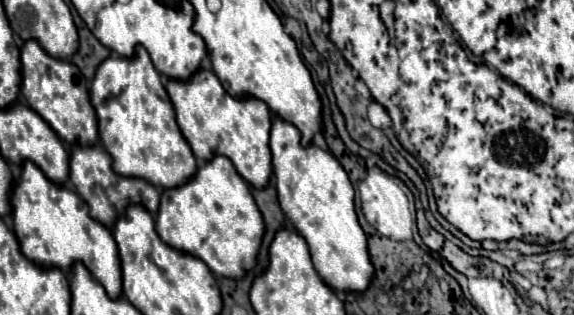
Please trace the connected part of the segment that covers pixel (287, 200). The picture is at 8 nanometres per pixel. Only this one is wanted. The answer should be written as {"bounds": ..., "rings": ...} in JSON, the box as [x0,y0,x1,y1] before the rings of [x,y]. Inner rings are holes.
{"bounds":[269,115,373,291],"rings":[[[277,115],[271,119],[269,147],[281,209],[307,241],[313,265],[321,279],[337,291],[365,291],[373,277],[373,265],[369,261],[365,233],[357,221],[353,185],[343,165],[331,151],[325,151],[315,143],[303,147],[301,133]]]}

